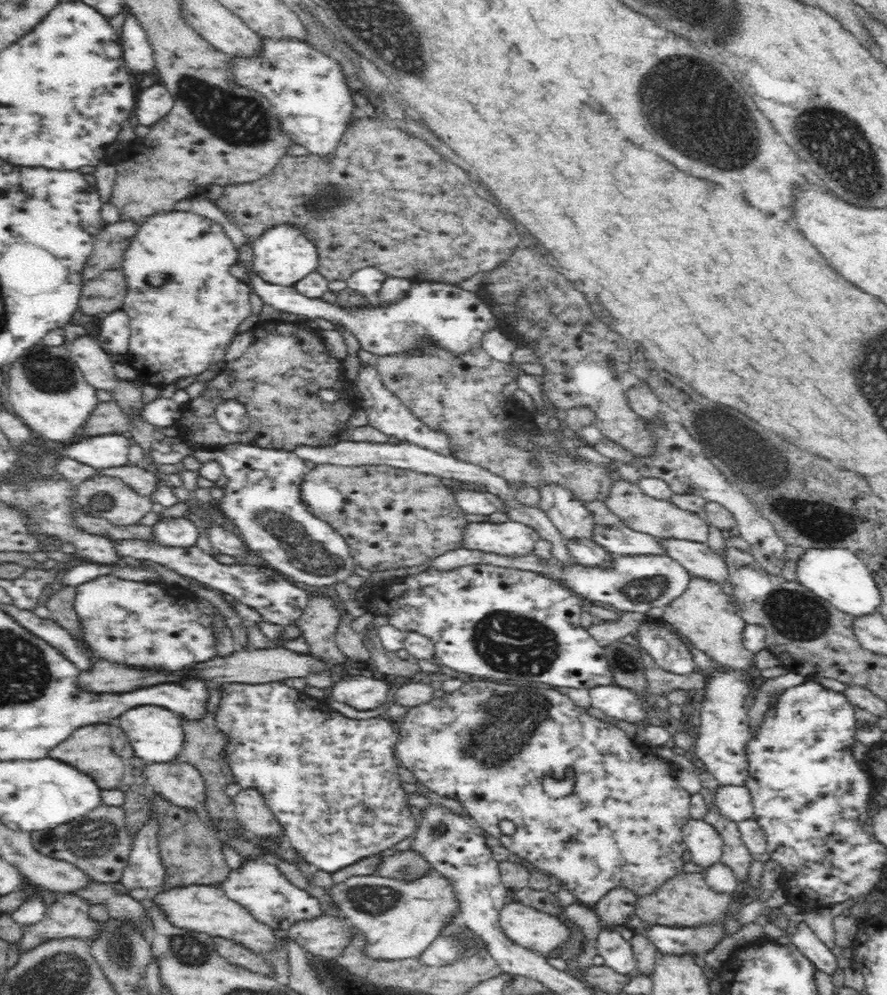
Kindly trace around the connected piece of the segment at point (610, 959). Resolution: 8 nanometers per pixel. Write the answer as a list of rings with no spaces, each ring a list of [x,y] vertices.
[[[600,924],[600,932],[596,938],[598,954],[606,960],[606,966],[614,968],[620,974],[636,974],[636,956],[632,944],[626,942],[616,928]]]

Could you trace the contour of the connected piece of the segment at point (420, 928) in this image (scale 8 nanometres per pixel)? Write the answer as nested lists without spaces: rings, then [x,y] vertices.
[[[430,868],[414,880],[396,880],[384,876],[354,876],[344,884],[334,884],[328,894],[340,910],[366,938],[366,954],[390,962],[420,958],[434,940],[460,914],[460,900],[454,882]]]

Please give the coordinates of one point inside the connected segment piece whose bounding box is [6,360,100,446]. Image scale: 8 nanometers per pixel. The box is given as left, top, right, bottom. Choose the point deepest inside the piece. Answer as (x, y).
(62, 417)

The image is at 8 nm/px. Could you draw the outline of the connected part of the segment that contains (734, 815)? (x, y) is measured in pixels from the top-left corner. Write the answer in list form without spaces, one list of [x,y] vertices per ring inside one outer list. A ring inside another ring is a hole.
[[[732,784],[720,786],[712,794],[714,794],[714,806],[726,820],[734,824],[752,820],[754,806],[752,806],[752,796],[746,786],[732,786]]]

